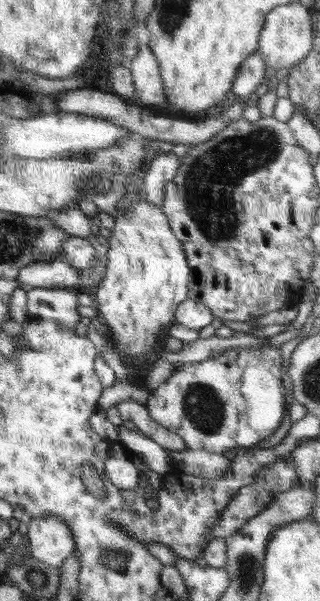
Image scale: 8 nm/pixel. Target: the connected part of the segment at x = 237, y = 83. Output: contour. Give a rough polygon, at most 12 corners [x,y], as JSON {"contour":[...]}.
{"contour":[[259,52],[239,67],[231,90],[253,98],[266,68]]}

